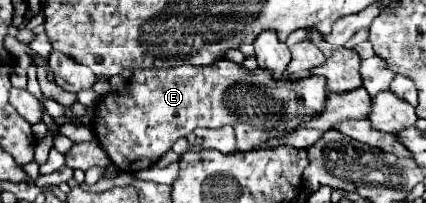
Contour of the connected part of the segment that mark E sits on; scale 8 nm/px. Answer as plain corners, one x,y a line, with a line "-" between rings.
229,60
209,66
171,66
135,70
125,94
107,94
95,106
91,130
121,172
153,166
175,140
195,128
233,126
237,150
251,150
277,134
295,130
325,106
325,78
309,76
299,82
273,82
265,70
247,70

